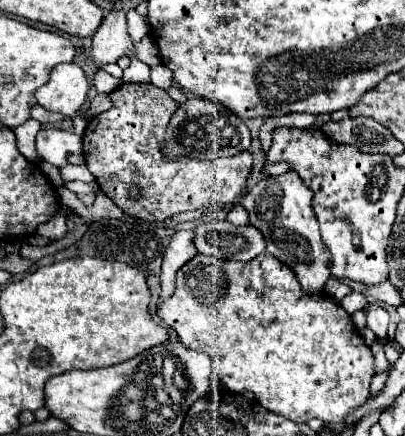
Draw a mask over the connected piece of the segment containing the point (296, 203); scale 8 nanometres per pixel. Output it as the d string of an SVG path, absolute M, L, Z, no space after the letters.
M293 171L259 181L243 199L243 207L249 213L251 225L257 227L265 237L267 253L287 263L297 273L307 293L317 293L323 291L325 281L331 277L329 251L325 251L325 245L321 243L317 219L309 203L311 191L301 183L301 179L297 179L297 175L293 175Z

